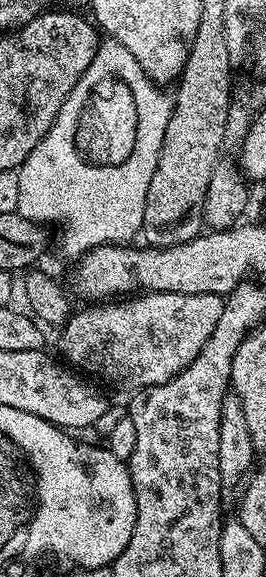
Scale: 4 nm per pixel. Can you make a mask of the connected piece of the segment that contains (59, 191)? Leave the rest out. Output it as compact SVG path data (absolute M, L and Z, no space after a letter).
M69 93L49 133L17 169L17 213L31 223L59 223L63 230L59 243L71 261L108 243L130 244L143 230L145 193L149 193L149 173L143 171L147 165L127 165L131 159L79 159L75 155L71 135L75 135L79 111L83 111L83 99Z

